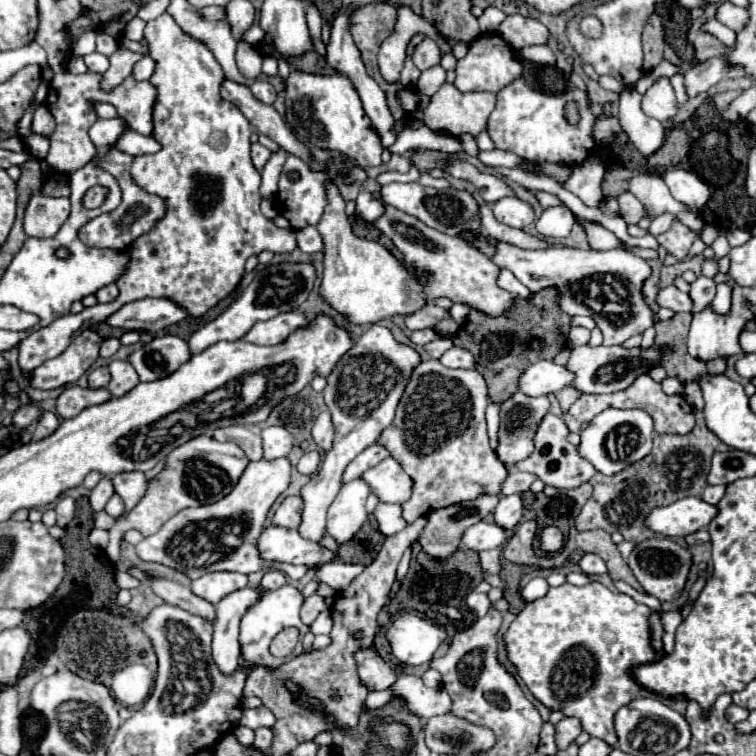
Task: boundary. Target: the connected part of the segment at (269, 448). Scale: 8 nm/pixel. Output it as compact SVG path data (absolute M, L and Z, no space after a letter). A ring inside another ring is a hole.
M272 426L262 430L262 446L264 446L264 460L284 458L290 454L294 446L294 438L286 428Z

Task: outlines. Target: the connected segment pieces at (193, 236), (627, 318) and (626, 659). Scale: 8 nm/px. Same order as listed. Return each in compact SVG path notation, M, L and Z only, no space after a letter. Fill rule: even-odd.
M164 12L156 20L150 20L144 30L144 40L148 42L150 58L156 64L154 74L150 76L150 84L158 90L158 102L154 102L154 132L152 138L160 144L160 152L144 154L134 158L130 174L134 182L148 194L160 196L166 204L166 214L152 226L150 232L138 236L126 252L130 254L128 266L124 274L116 280L120 294L114 302L96 304L92 308L84 308L80 314L68 314L66 318L56 318L50 326L32 332L20 344L20 370L24 376L30 376L34 368L42 362L62 354L66 346L92 324L104 322L110 314L120 310L124 304L142 300L142 298L170 298L180 306L190 310L190 316L202 316L206 310L214 308L220 300L224 300L242 280L244 264L250 256L258 256L262 250L270 252L292 252L296 248L294 230L282 230L274 222L262 216L260 212L260 172L254 168L250 160L250 134L252 126L246 122L244 114L220 96L220 84L224 80L224 72L208 50L206 44L186 34L174 18Z
M462 232L464 240L478 238L494 246L490 260L498 268L510 270L530 292L558 288L558 306L562 312L574 316L592 316L604 334L604 344L622 344L634 334L644 334L654 324L654 314L642 296L642 282L650 276L646 260L626 250L576 250L576 248L540 248L528 250L508 242L500 242L484 232Z
M566 582L558 588L550 588L544 598L524 606L504 632L504 650L538 702L548 710L560 710L564 716L578 718L584 732L608 742L612 748L618 748L614 714L638 698L640 692L640 686L630 676L630 668L652 662L656 656L650 642L650 614L652 610L648 606L636 602L628 594L608 590L600 582L588 582L586 586L572 586Z

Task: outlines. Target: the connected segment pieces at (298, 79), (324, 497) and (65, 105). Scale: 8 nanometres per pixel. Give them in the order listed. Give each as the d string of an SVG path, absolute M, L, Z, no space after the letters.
M292 70L286 86L286 124L300 142L350 156L360 166L380 166L382 144L362 110L360 98L346 76L318 76Z
M380 324L370 326L360 336L360 340L338 360L324 388L324 402L332 414L336 436L332 448L326 452L322 466L312 476L312 480L300 490L300 496L304 500L304 512L298 532L302 534L302 538L322 542L326 534L326 510L334 502L342 486L344 468L364 448L372 446L386 426L390 426L390 422L394 420L396 406L404 394L406 382L418 364L418 352L406 344L398 344L392 332Z
M62 54L62 66L52 66L54 68L54 78L48 88L46 96L46 108L52 112L56 118L56 130L52 134L52 144L48 152L48 164L62 172L62 174L72 174L74 170L86 166L96 156L96 146L90 142L88 130L90 126L98 120L98 114L94 110L96 102L104 102L104 92L100 90L100 74L72 74L64 68L64 54Z

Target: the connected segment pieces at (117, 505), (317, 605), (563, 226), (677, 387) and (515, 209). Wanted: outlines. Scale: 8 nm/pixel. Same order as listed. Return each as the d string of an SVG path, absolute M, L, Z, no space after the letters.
M114 494L114 496L110 498L110 502L106 504L106 512L108 512L112 518L116 518L116 520L124 514L124 502L122 502L122 498L118 498L118 494Z
M314 594L314 596L310 596L308 600L304 600L302 610L300 610L300 618L302 618L304 624L310 626L316 619L316 616L318 616L320 612L324 612L324 610L326 610L326 604L324 604L322 596Z
M556 206L542 212L542 216L536 222L536 230L540 236L552 236L552 238L564 238L570 234L574 226L574 216L568 208Z
M664 378L664 380L662 380L662 390L664 390L666 394L682 394L684 384L682 384L680 380L676 380L676 378Z
M514 196L500 198L498 202L494 202L492 212L498 222L512 226L512 228L526 228L530 222L534 222L532 206Z

